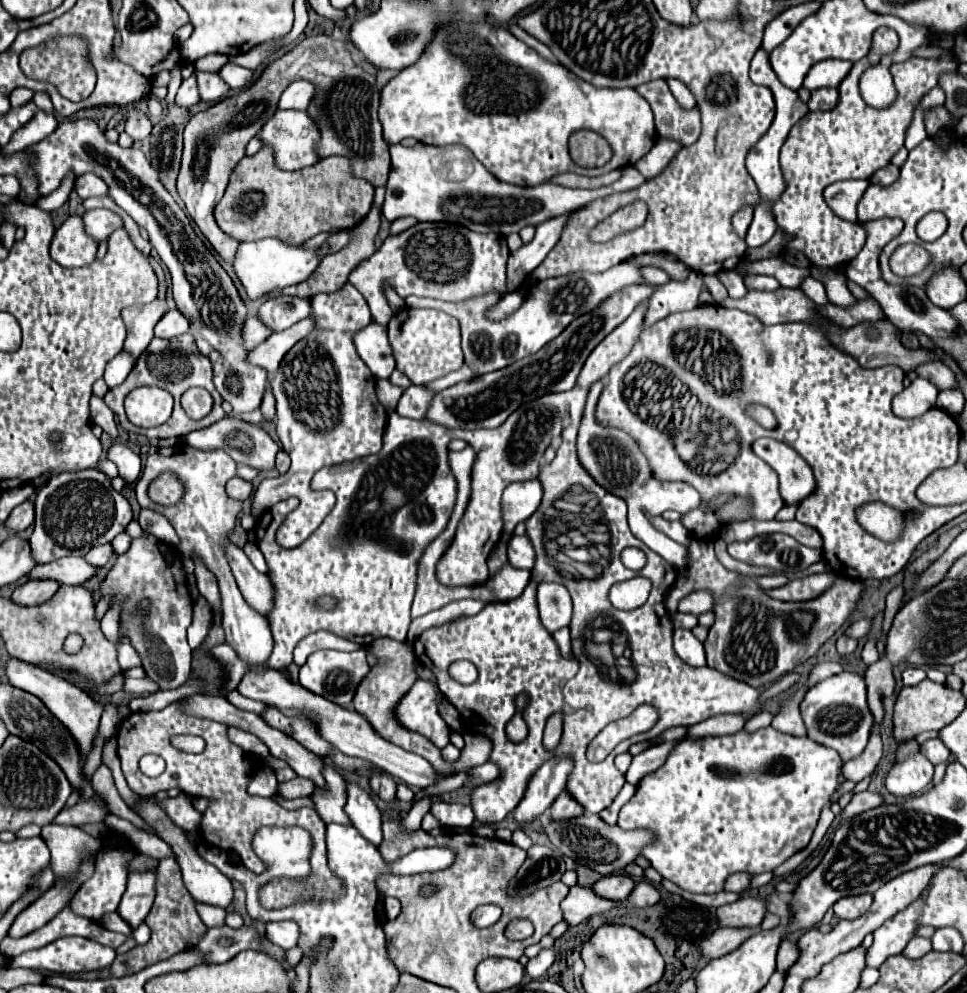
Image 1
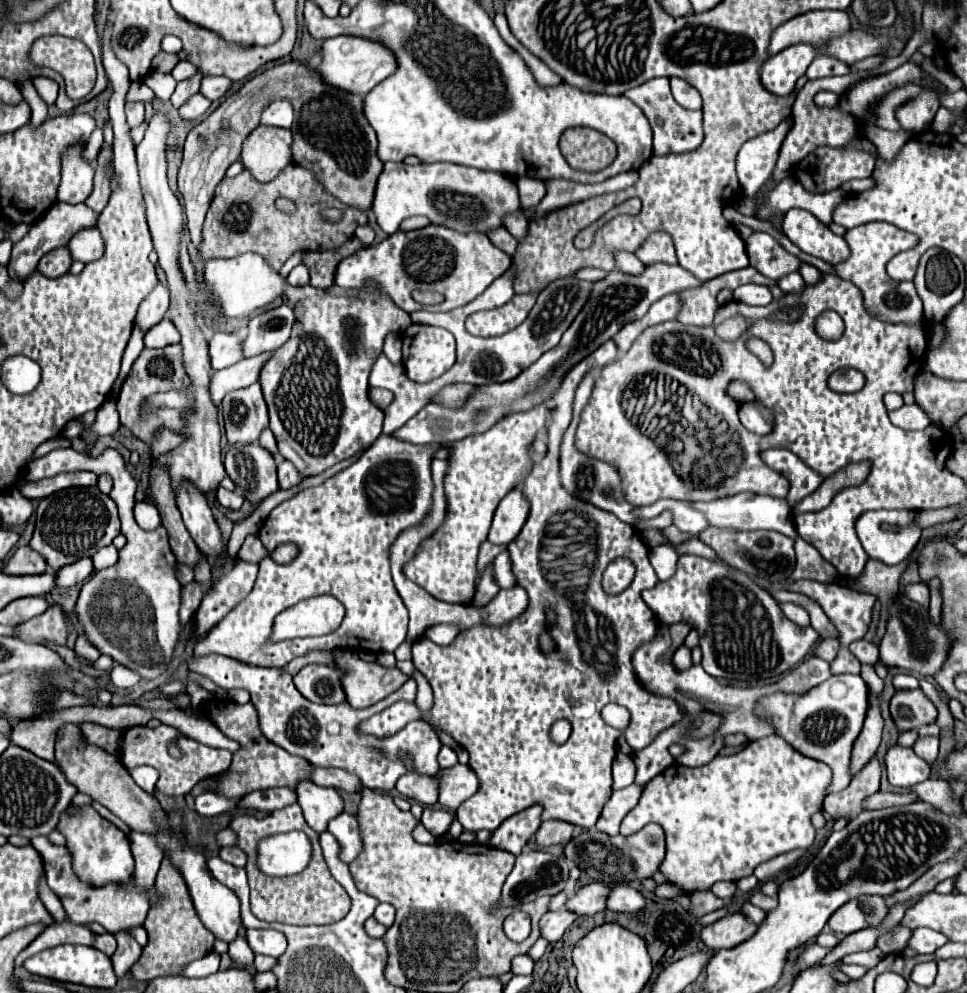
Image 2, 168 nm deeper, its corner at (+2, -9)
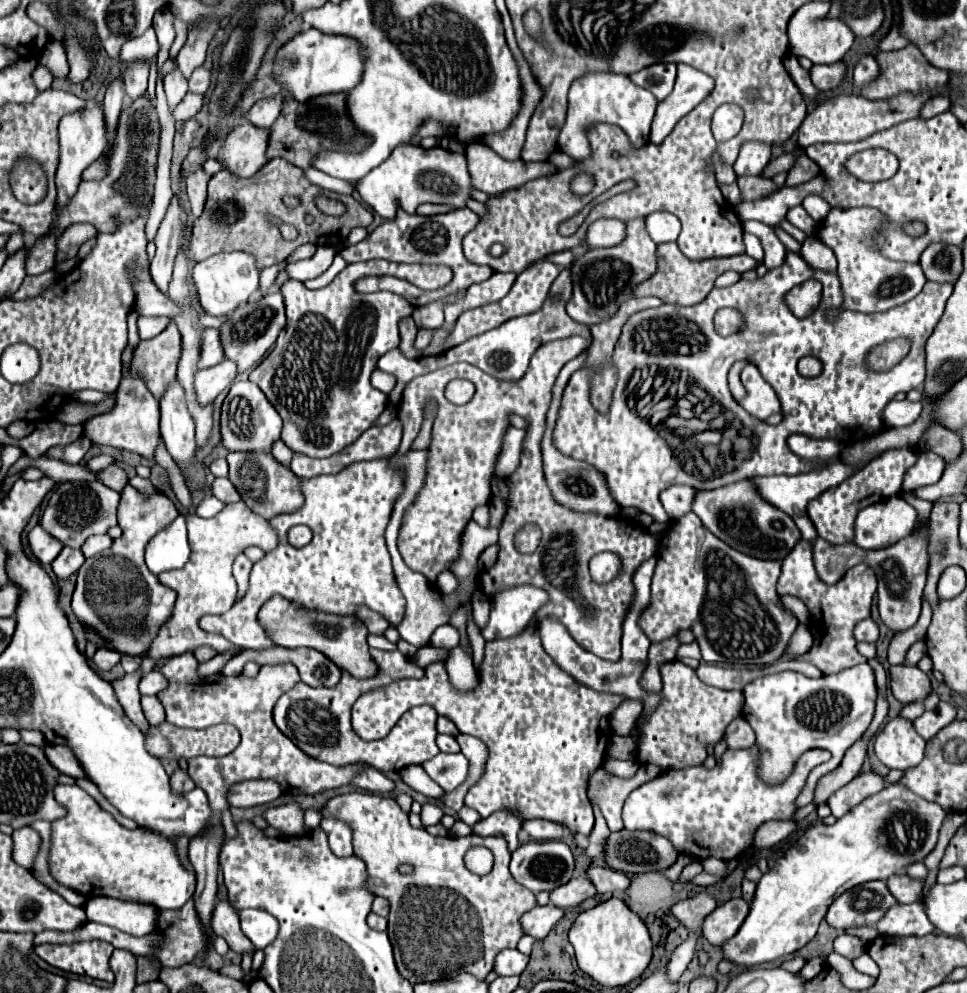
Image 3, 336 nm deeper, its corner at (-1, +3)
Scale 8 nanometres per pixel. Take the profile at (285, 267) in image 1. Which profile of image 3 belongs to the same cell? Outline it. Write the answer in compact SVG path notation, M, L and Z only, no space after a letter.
M244 252L216 254L212 258L206 258L204 262L198 262L192 270L194 292L198 296L202 310L210 316L226 316L234 312L240 304L248 302L254 290L258 290L258 278L260 278L260 270L256 270L252 256Z

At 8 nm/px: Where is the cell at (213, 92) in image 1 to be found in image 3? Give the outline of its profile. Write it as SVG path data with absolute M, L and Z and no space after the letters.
M188 92L188 94L184 96L184 100L176 106L176 110L174 110L174 120L176 120L176 122L186 122L186 120L194 118L194 116L200 112L202 104L204 104L204 96L202 96L202 94L192 94L192 92Z

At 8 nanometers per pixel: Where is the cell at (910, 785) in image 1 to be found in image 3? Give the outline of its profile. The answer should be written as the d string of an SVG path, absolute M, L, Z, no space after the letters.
M896 716L892 718L874 740L874 752L878 760L896 770L908 770L924 758L926 740L914 730L912 722Z

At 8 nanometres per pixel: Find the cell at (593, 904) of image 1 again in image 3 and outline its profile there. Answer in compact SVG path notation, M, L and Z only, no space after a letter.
M552 904L546 906L536 906L532 910L528 910L522 918L520 918L520 926L524 930L524 934L532 936L532 938L546 938L548 932L552 930L552 926L564 916L564 910L554 908Z

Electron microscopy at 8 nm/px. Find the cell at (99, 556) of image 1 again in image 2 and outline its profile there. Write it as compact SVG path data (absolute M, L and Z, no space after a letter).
M77 560L77 564L69 564L69 568L57 570L57 586L75 586L79 582L85 582L93 574L93 560Z

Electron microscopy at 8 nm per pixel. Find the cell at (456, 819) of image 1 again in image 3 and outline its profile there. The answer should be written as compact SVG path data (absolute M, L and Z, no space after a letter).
M428 802L428 804L422 806L420 818L422 818L422 826L424 826L424 828L430 826L430 824L438 824L442 816L444 816L444 814L442 814L442 808L440 808L436 802Z

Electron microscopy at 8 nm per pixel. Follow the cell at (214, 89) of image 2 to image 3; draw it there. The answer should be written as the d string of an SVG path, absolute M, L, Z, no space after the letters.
M202 66L196 68L192 72L192 76L188 78L188 90L196 92L196 94L206 94L208 86L210 86L210 70L206 70Z

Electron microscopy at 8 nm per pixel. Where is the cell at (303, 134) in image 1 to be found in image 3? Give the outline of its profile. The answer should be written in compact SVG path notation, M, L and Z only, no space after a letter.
M246 120L238 122L218 148L216 160L230 174L238 178L250 178L262 168L264 162L268 162L266 142L268 130L252 128L252 124Z

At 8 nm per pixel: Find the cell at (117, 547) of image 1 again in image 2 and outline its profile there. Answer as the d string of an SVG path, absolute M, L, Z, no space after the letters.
M113 544L101 548L101 552L97 552L97 556L93 556L95 570L103 570L103 568L109 568L109 566L117 564L117 554L119 554L119 550Z

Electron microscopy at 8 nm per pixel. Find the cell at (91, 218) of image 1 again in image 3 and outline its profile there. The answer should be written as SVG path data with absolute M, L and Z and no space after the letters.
M72 224L66 232L62 232L56 240L56 264L64 262L64 260L72 260L80 248L80 244L84 244L84 240L88 240L88 236L96 236L96 230L90 224Z

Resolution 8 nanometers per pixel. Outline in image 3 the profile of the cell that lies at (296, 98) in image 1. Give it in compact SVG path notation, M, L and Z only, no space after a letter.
M274 96L268 100L258 100L246 114L244 118L254 124L256 128L270 128L276 122L276 116L280 116L282 108L282 96Z

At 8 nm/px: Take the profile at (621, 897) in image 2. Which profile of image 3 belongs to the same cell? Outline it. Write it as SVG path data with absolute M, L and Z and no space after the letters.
M590 866L586 872L588 880L596 886L600 894L614 892L614 890L626 890L630 886L630 878L624 872L612 870L608 866Z

